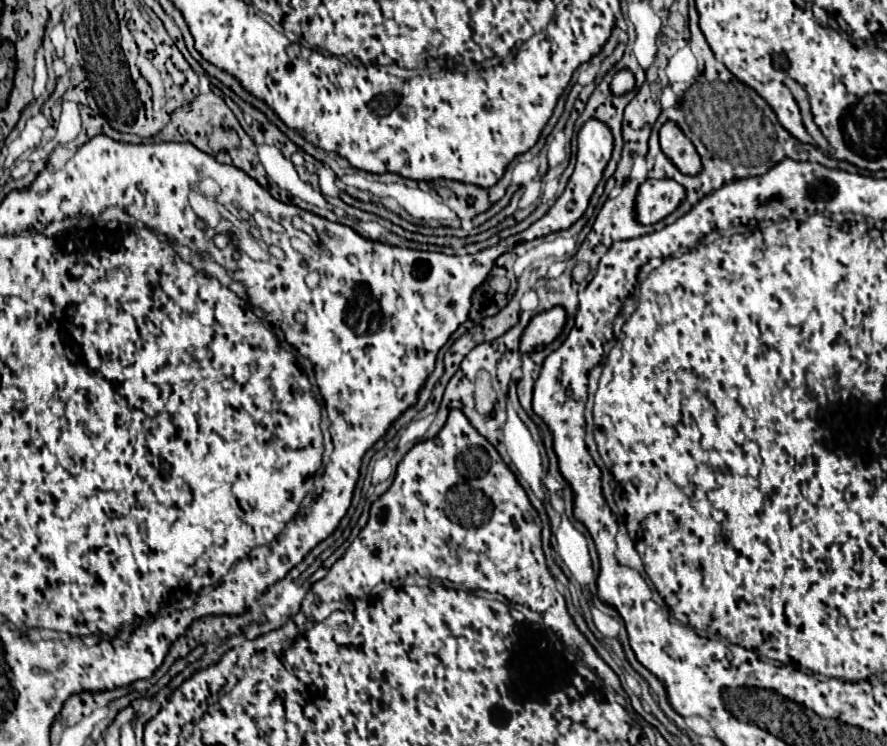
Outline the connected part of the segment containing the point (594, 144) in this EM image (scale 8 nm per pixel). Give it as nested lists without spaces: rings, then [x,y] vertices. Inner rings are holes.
[[[588,119],[584,123],[584,127],[580,129],[578,133],[578,153],[576,153],[576,169],[564,189],[564,193],[556,199],[556,203],[550,207],[550,211],[538,219],[536,223],[532,223],[524,233],[522,233],[522,239],[536,239],[536,237],[544,237],[548,233],[554,233],[554,231],[562,231],[562,229],[568,229],[570,225],[574,225],[584,213],[586,213],[586,207],[588,207],[588,201],[596,189],[596,185],[600,183],[602,179],[602,173],[610,161],[610,155],[612,155],[612,149],[614,149],[614,137],[612,137],[612,131],[606,123],[598,121],[598,119]]]

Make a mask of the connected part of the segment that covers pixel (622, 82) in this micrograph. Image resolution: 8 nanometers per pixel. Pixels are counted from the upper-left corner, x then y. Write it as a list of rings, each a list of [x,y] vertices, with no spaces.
[[[622,69],[618,71],[614,77],[612,77],[612,83],[610,83],[610,91],[612,95],[626,95],[630,91],[636,89],[636,79],[634,79],[634,73],[628,71],[628,69]]]

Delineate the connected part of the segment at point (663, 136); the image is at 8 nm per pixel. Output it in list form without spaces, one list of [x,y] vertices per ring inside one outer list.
[[[666,121],[660,129],[660,147],[666,157],[686,175],[698,175],[702,171],[702,159],[692,145],[692,141],[684,135],[684,131],[674,123]]]

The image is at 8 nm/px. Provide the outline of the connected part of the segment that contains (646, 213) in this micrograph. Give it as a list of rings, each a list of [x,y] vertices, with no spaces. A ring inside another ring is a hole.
[[[646,179],[640,185],[636,215],[640,223],[654,225],[676,211],[686,199],[686,191],[674,179]]]

